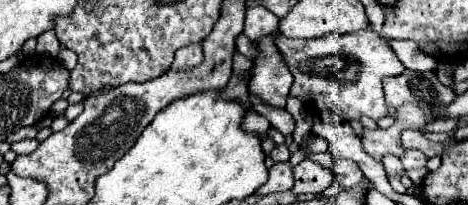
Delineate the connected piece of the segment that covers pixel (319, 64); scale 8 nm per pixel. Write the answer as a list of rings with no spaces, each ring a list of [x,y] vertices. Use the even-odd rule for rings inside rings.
[[[374,30],[326,34],[322,38],[312,40],[290,40],[282,34],[276,34],[274,44],[284,64],[294,76],[290,88],[292,96],[316,106],[318,100],[324,102],[324,98],[332,94],[332,112],[340,112],[340,118],[344,120],[358,120],[360,116],[380,120],[388,114],[382,78],[404,72],[404,64],[398,60],[394,50],[380,40]]]

